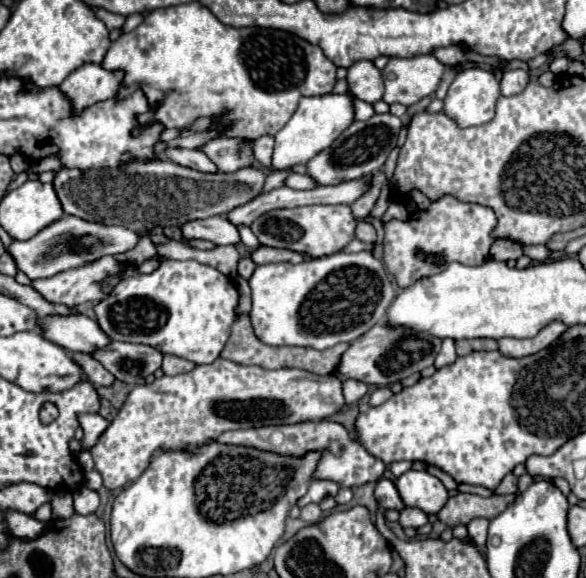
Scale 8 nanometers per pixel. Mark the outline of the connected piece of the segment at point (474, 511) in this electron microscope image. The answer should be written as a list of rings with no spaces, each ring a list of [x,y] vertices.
[[[457,494],[453,498],[449,498],[447,506],[437,514],[437,518],[453,528],[457,526],[457,522],[461,524],[469,524],[473,518],[487,518],[493,520],[495,516],[499,516],[511,502],[515,500],[515,496],[491,496],[491,498],[481,498],[475,494]]]

